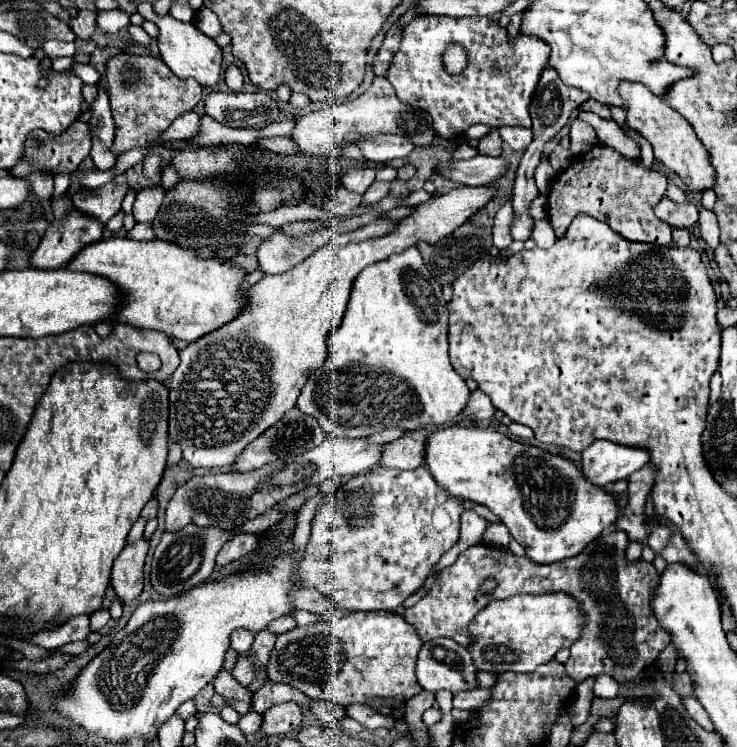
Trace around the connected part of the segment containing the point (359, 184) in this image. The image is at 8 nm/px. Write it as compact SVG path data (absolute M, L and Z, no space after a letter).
M348 168L342 176L342 186L352 190L352 192L358 192L358 194L364 194L368 190L368 186L374 182L374 170L368 170L368 168Z

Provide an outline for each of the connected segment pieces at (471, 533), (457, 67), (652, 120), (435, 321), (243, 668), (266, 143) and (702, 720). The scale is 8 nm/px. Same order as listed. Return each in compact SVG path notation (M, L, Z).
M466 508L464 514L462 514L462 536L460 536L460 540L450 548L450 552L446 552L440 558L440 562L434 566L434 570L442 570L446 566L450 566L458 558L458 554L462 554L464 550L468 550L468 546L482 544L488 526L490 526L488 520L480 518L474 510Z
M454 44L454 46L448 46L446 54L444 54L444 64L446 64L446 70L448 72L460 72L464 66L466 66L466 52L462 50L462 46Z
M620 82L618 86L620 98L628 104L624 108L626 112L626 124L640 132L654 148L654 158L664 164L668 170L676 172L690 190L702 192L704 188L714 186L714 168L710 164L710 154L704 148L704 144L698 140L694 128L688 124L686 118L680 118L676 110L666 106L656 94L652 94L646 86L634 84L634 82Z
M410 246L402 254L392 254L364 268L352 286L348 308L340 326L328 338L326 362L310 374L298 396L298 410L318 420L326 434L342 438L364 438L386 428L402 428L404 432L432 430L458 418L468 400L470 388L456 374L448 360L448 308L440 284L428 272L418 246Z
M262 630L256 634L256 640L252 644L252 648L246 652L246 654L240 654L238 656L238 662L236 666L232 668L232 676L242 684L242 686L248 686L256 680L256 674L260 670L266 670L268 666L268 658L270 658L270 652L274 648L274 640L276 636Z
M287 137L260 138L256 144L265 150L281 155L298 155L298 147Z
M684 696L681 697L681 700L684 708L692 719L694 719L705 730L714 730L714 726L708 714L694 696Z

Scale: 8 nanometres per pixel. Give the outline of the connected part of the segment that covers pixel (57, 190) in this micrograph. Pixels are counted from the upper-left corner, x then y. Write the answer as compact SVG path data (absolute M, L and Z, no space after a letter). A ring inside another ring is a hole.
M57 174L54 176L54 191L51 201L55 201L62 193L64 193L70 184L70 174Z

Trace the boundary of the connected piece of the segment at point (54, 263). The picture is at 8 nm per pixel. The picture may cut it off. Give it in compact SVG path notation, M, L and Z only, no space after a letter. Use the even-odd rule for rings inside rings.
M72 208L62 220L54 220L36 248L30 266L38 270L56 270L70 262L70 258L86 244L102 238L104 226L88 214Z

